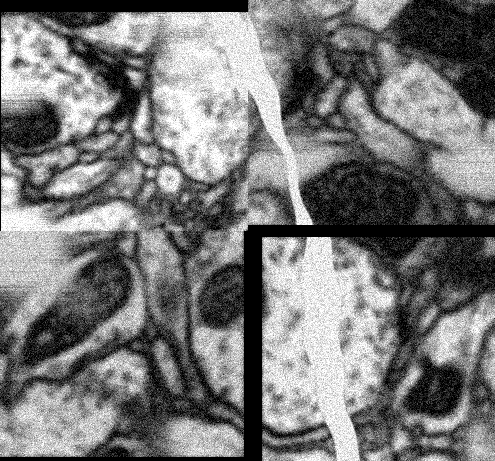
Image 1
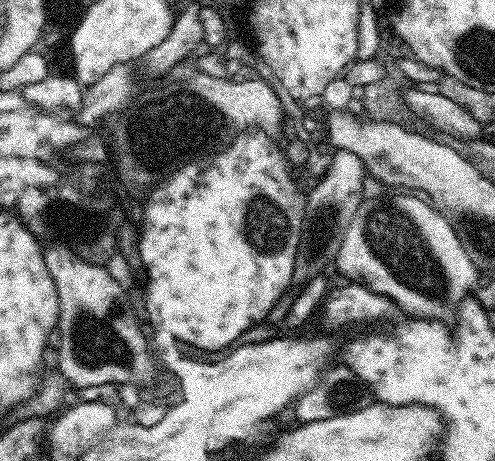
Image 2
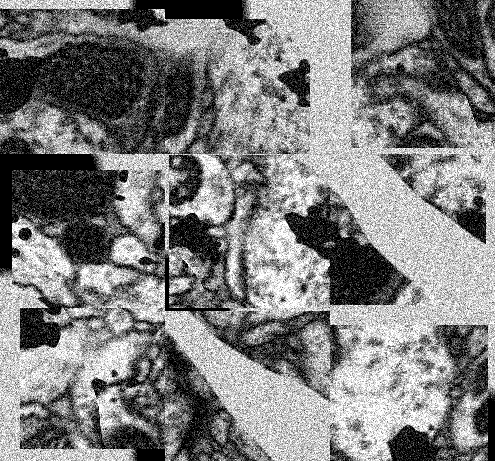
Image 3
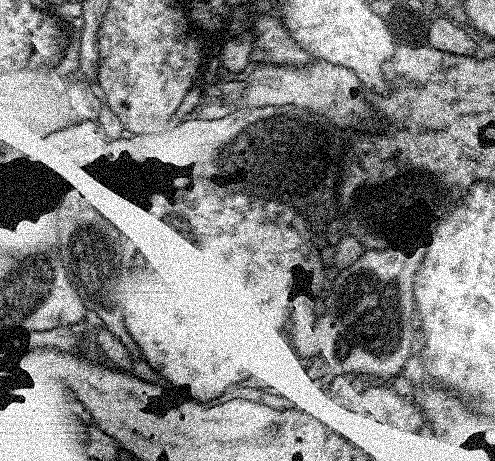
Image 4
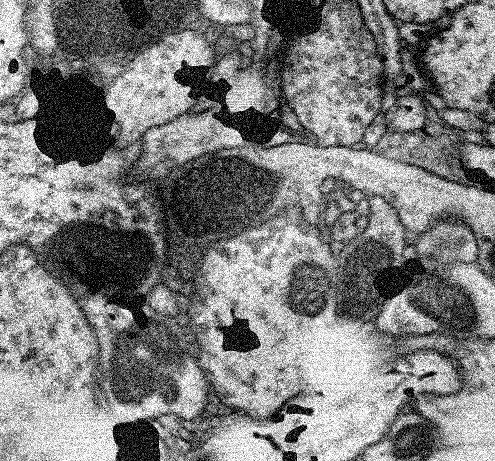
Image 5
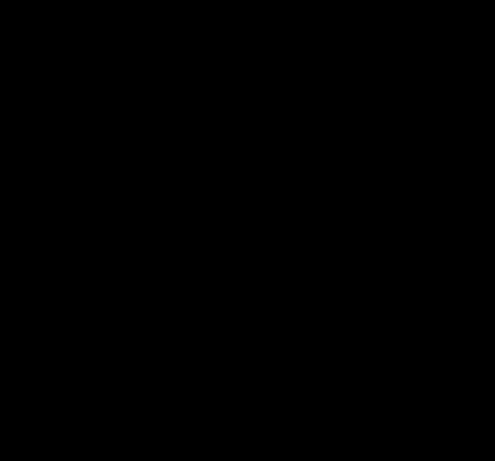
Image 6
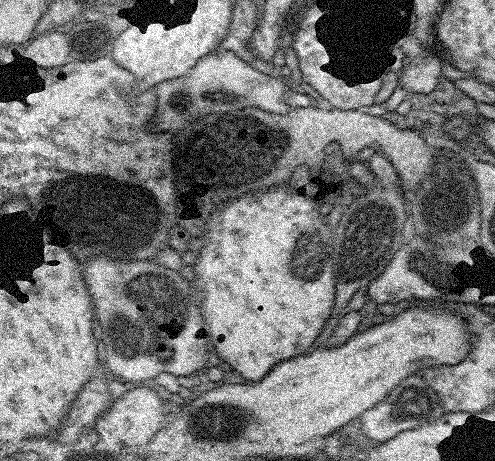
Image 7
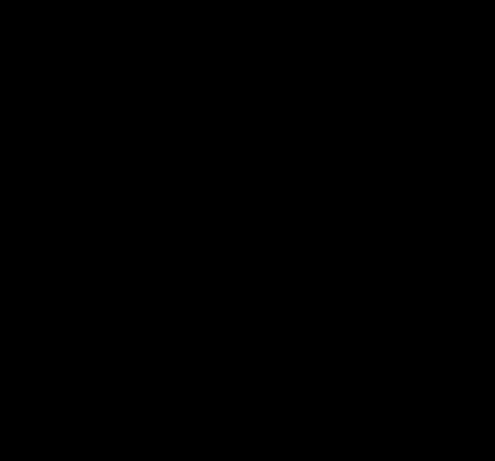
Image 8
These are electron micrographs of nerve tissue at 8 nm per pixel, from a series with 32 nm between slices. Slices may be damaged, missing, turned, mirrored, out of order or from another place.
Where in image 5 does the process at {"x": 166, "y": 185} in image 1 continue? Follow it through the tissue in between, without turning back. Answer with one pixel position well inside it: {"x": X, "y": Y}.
{"x": 374, "y": 134}

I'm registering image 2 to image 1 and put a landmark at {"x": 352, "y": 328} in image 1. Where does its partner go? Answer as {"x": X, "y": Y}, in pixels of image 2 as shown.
{"x": 183, "y": 246}

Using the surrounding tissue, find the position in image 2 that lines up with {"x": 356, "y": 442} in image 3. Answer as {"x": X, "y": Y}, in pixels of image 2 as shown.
{"x": 230, "y": 324}

